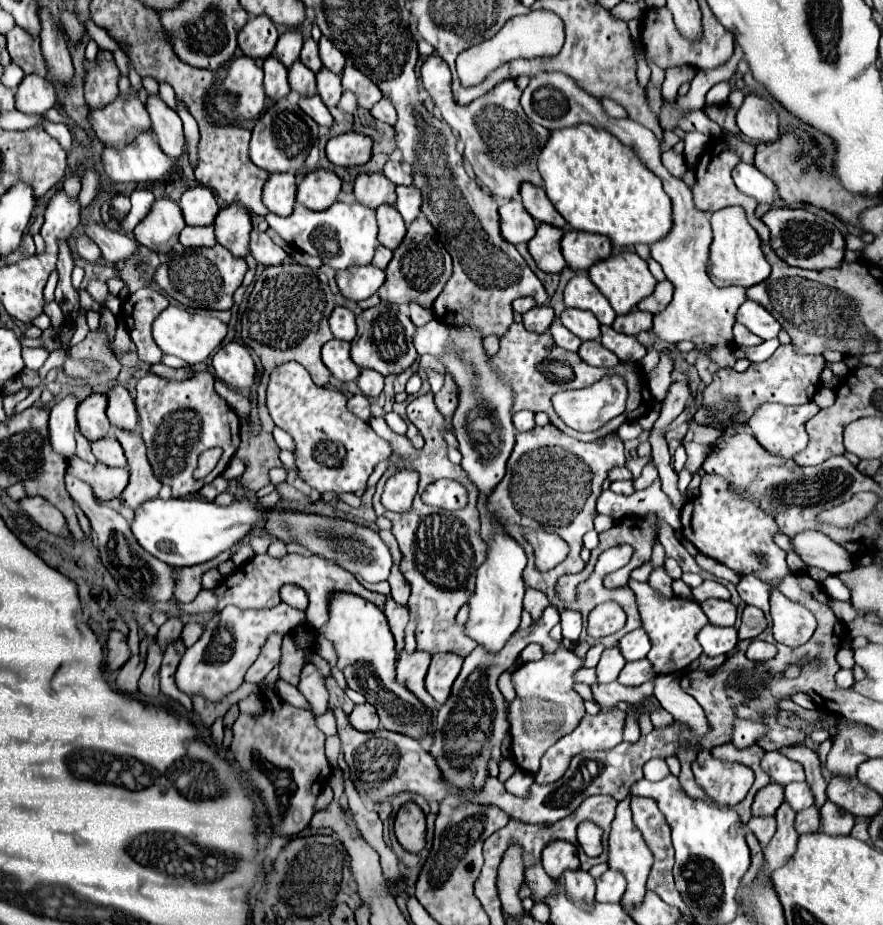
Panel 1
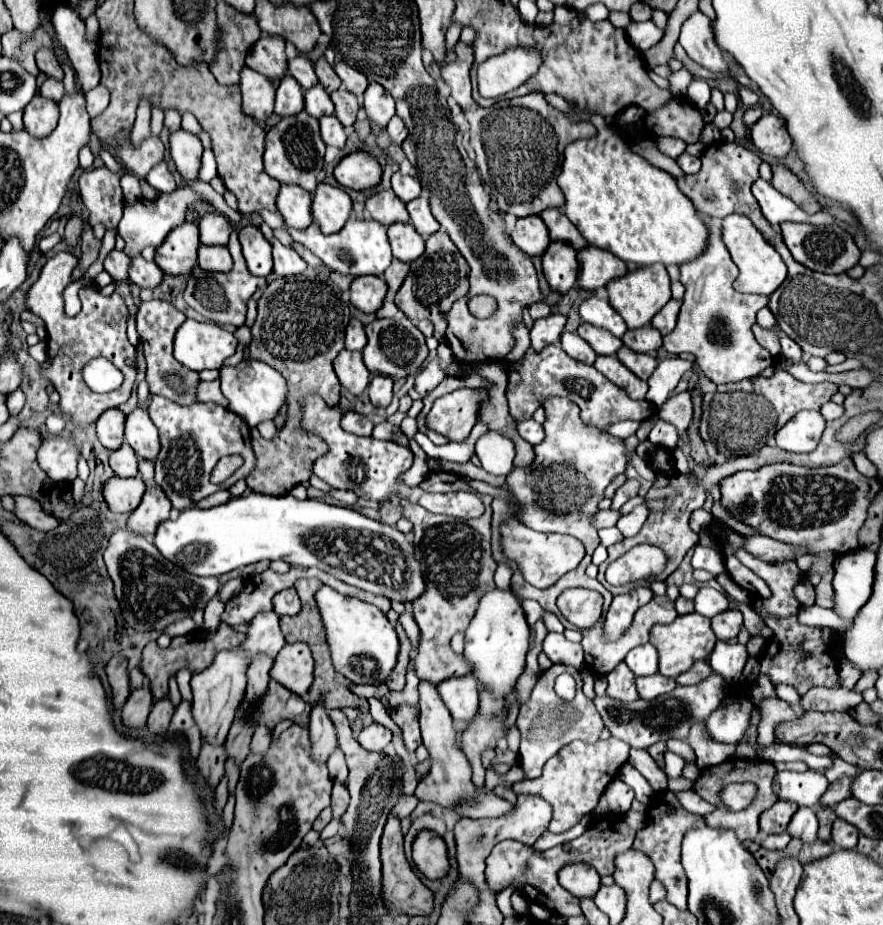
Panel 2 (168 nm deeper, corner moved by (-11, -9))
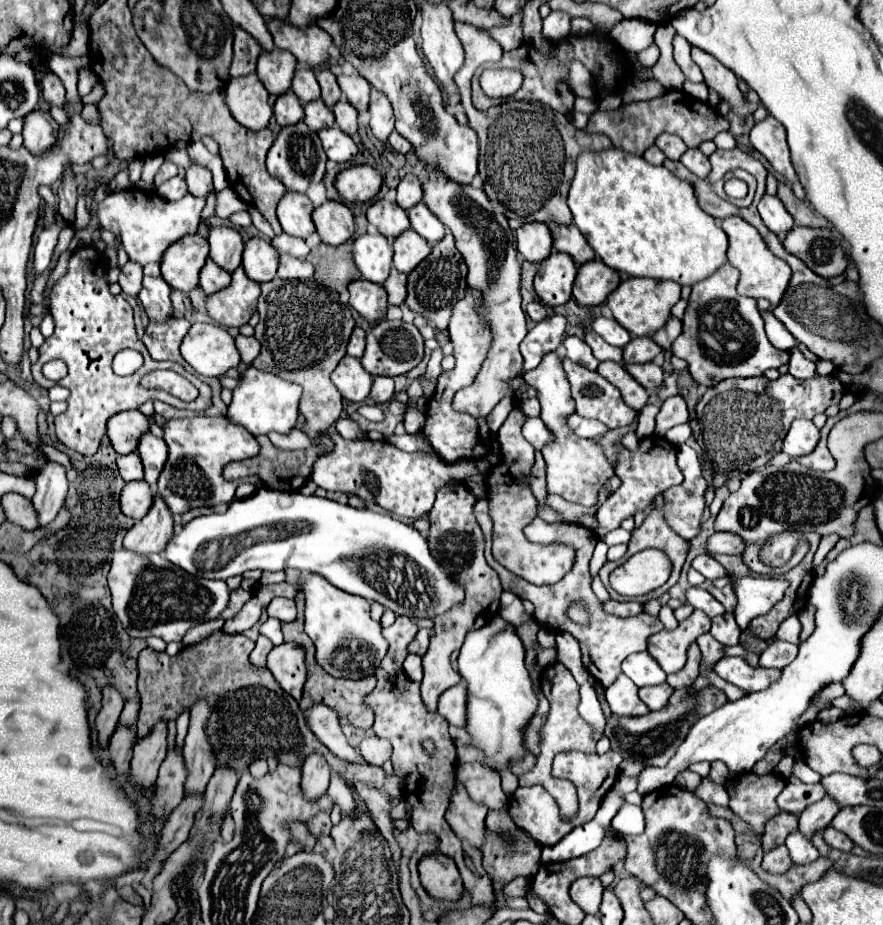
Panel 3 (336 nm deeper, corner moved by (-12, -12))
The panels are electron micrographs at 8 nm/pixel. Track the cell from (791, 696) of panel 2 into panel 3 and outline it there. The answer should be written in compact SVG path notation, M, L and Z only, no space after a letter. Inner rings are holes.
M726 656L720 658L716 662L716 668L720 678L724 678L726 682L738 686L744 692L756 692L756 690L764 690L768 688L768 684L772 684L776 678L780 678L780 670L774 668L762 668L762 666L750 666L744 658L740 656Z

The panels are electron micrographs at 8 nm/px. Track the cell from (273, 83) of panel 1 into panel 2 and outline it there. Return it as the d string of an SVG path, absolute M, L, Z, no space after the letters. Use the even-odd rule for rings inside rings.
M285 75L281 79L281 85L277 87L275 113L287 117L299 111L303 111L303 87L299 87L299 83L291 75Z

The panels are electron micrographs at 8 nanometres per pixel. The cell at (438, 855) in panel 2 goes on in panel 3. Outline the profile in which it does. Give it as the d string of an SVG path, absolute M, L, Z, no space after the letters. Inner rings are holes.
M436 852L418 864L424 890L438 902L456 902L464 892L460 872L452 858Z

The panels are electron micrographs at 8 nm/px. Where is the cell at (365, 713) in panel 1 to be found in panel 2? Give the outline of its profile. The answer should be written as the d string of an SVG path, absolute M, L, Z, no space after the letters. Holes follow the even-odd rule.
M371 723L359 733L357 739L367 751L383 751L391 741L391 731L379 723Z

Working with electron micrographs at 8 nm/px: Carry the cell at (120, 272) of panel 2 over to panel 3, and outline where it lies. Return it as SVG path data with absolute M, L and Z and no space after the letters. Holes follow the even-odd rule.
M128 262L128 264L122 268L122 274L120 274L118 284L122 286L122 292L124 292L124 294L128 294L128 296L138 296L140 290L142 290L142 278L144 278L142 266Z

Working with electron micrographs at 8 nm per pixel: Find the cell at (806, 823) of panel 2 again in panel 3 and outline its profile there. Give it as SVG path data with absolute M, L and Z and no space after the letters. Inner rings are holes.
M792 832L792 836L788 836L786 848L788 848L794 864L810 864L812 860L816 860L820 856L818 850L812 846L810 838L800 836L800 832Z

